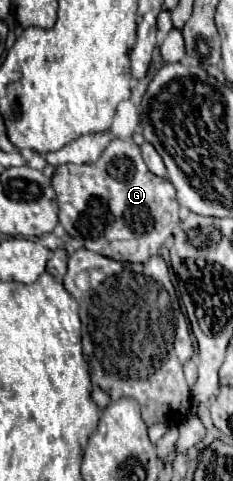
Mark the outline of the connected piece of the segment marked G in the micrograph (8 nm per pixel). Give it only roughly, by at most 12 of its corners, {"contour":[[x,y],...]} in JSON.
{"contour":[[132,139],[56,167],[58,219],[86,249],[148,261],[172,183]]}

